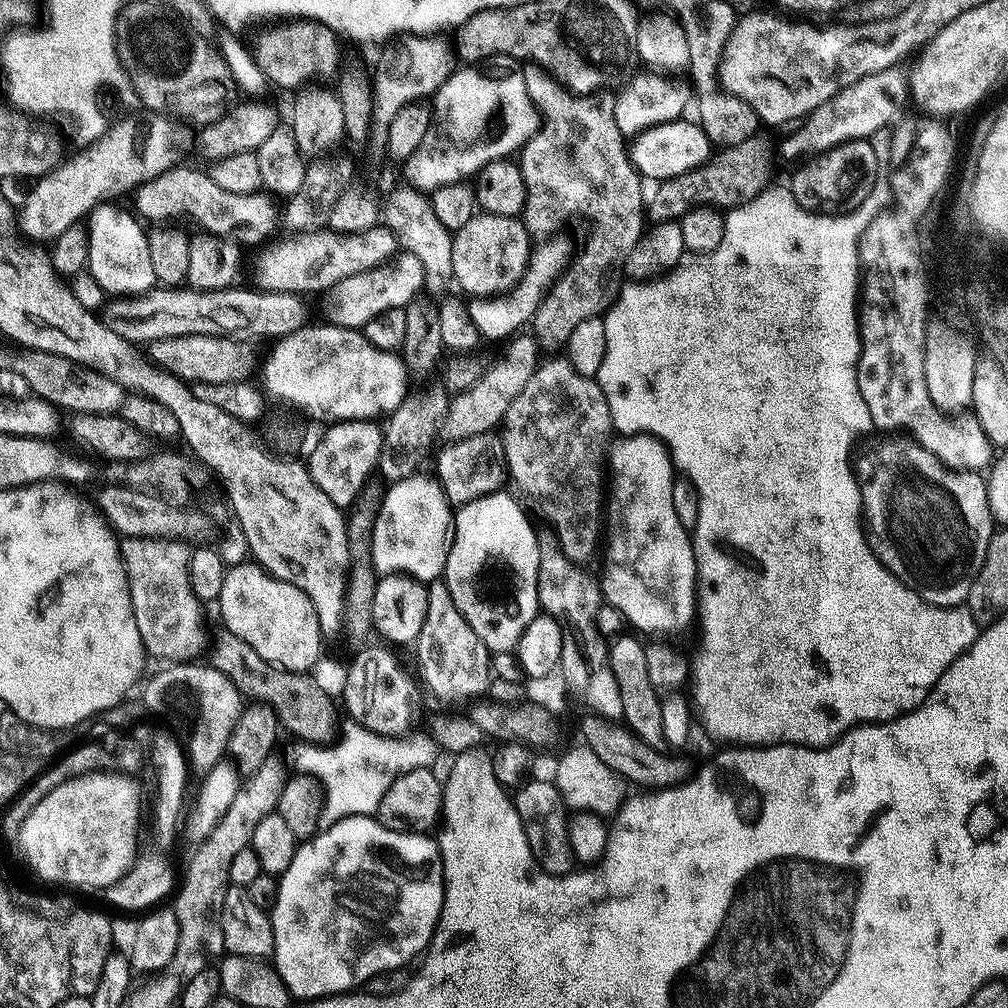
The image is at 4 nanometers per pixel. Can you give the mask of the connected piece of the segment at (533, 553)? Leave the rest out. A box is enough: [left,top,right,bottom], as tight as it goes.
[442,490,541,653]

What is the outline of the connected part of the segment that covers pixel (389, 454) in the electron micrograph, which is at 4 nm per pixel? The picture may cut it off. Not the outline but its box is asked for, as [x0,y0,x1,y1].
[378,386,450,482]

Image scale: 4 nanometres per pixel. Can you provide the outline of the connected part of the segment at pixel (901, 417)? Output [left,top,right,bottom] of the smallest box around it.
[860,370,994,469]

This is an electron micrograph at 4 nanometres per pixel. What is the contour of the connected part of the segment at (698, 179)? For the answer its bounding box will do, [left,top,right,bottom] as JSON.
[646,134,774,224]

